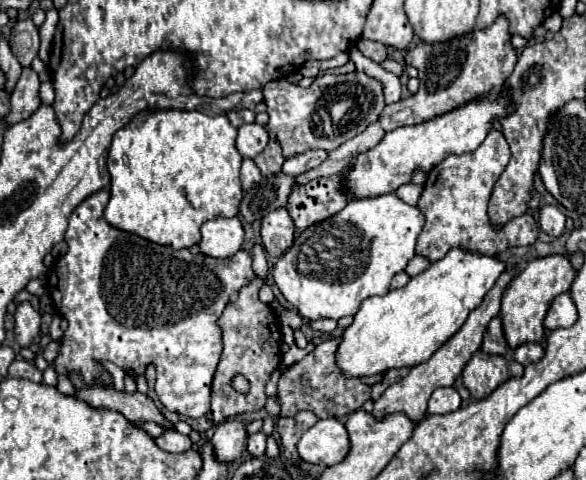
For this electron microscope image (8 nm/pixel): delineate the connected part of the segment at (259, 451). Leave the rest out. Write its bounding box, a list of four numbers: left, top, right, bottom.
[247,431,267,457]

